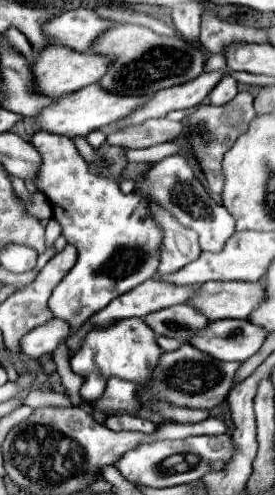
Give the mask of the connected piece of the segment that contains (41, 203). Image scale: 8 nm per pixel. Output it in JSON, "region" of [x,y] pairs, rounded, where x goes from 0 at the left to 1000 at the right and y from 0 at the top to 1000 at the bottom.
{"region":[[[116,390],[116,402],[124,402],[124,410],[87,410],[87,414],[95,414],[95,422],[102,422],[124,438],[160,442],[160,438],[189,434],[189,414],[182,414],[182,406],[175,406],[153,390]]]}

